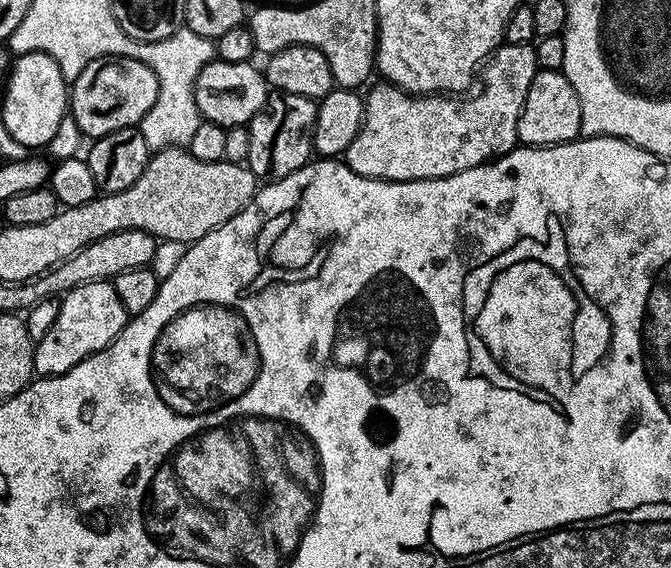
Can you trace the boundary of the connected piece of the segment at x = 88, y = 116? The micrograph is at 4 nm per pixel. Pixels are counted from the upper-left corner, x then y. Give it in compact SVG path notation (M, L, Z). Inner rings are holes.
M124 57L105 58L88 64L71 83L68 108L81 133L95 140L114 131L139 125L142 117L157 101L157 94L158 80L145 63Z

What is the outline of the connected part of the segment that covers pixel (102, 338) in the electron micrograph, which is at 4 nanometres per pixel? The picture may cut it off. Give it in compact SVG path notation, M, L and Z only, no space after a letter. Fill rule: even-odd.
M97 279L94 282L78 285L77 288L63 293L61 300L64 301L61 302L60 309L57 310L56 317L52 320L52 325L45 330L44 337L41 340L39 337L34 344L32 367L35 375L40 378L66 374L66 370L78 366L78 362L98 354L98 350L110 346L110 342L116 340L130 319L128 312L122 306L122 301L118 298L118 290L114 290L111 279Z

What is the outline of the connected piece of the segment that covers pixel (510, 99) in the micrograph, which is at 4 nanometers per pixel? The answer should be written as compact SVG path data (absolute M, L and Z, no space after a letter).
M501 44L483 65L484 85L477 96L418 96L404 92L387 82L380 82L377 88L369 87L368 94L363 97L364 120L361 122L361 128L342 155L348 168L359 176L368 176L372 180L433 180L470 170L479 164L487 164L497 156L505 156L517 147L518 118L522 114L530 82L534 82L538 71L534 49L532 44Z

